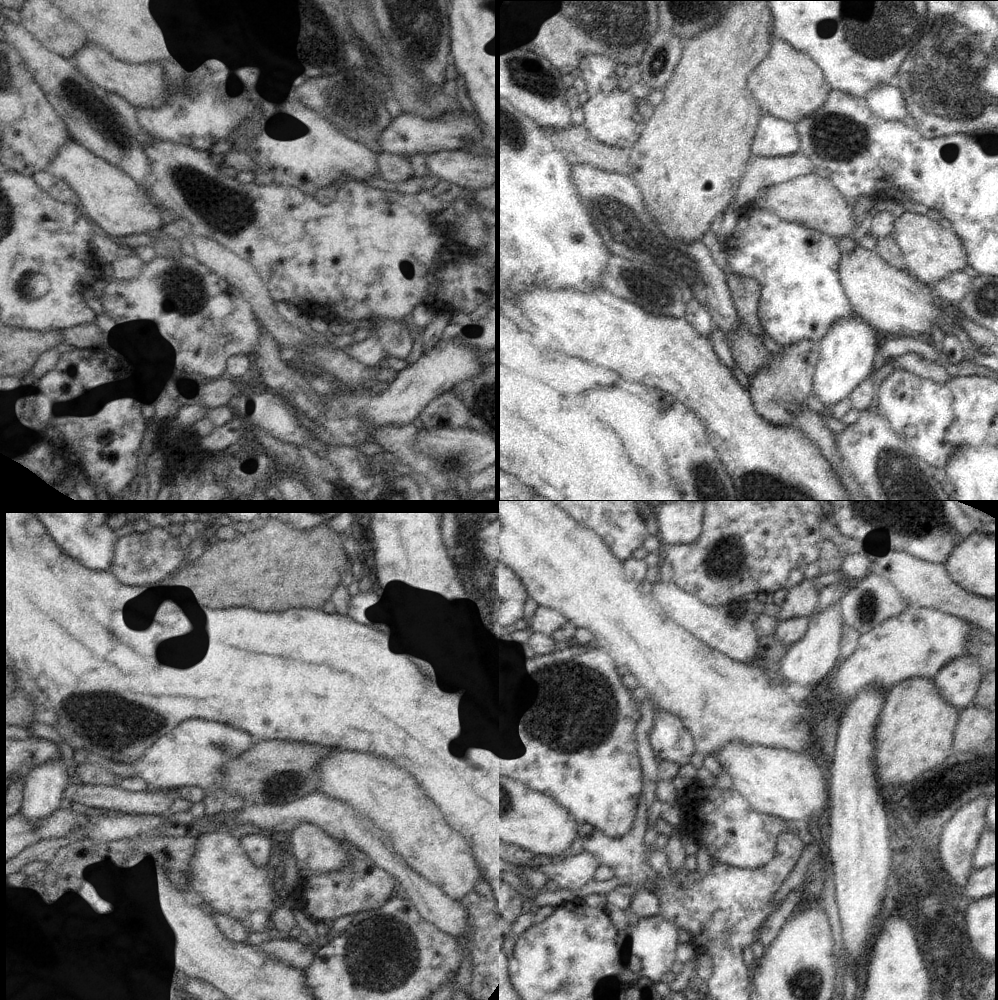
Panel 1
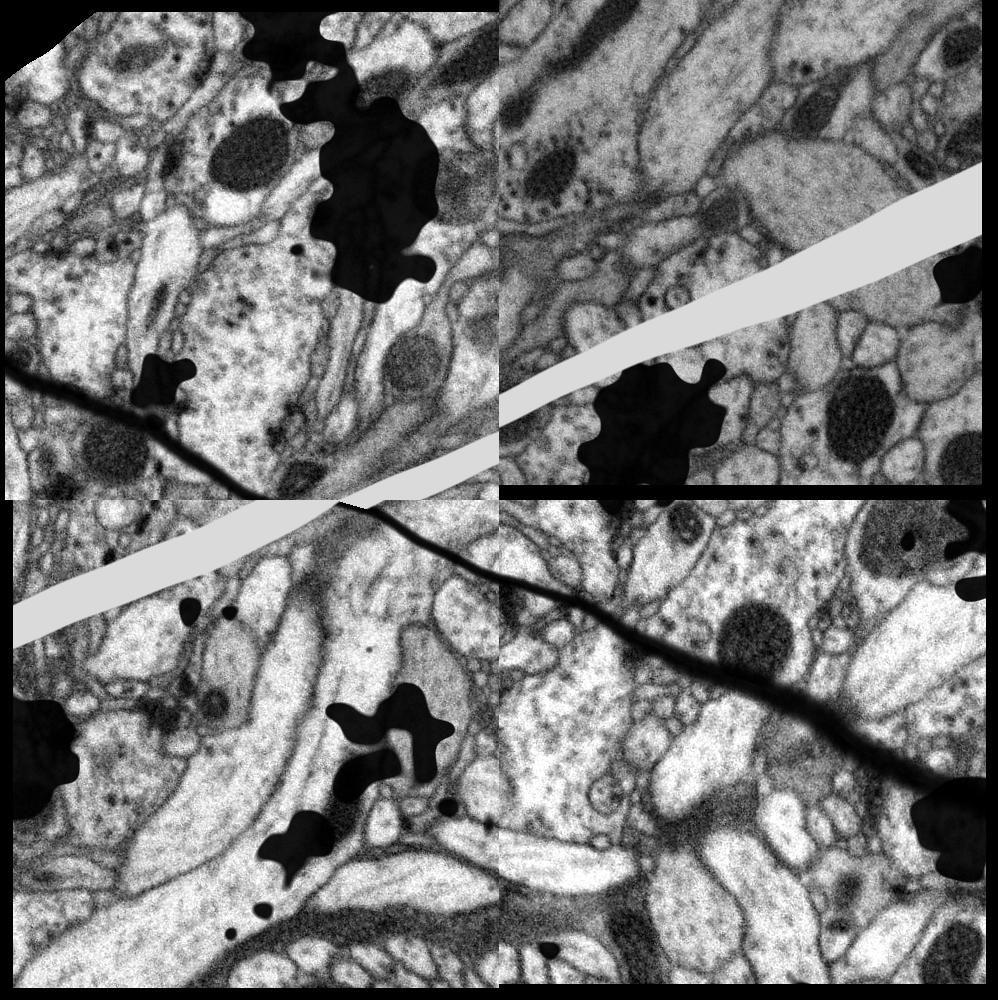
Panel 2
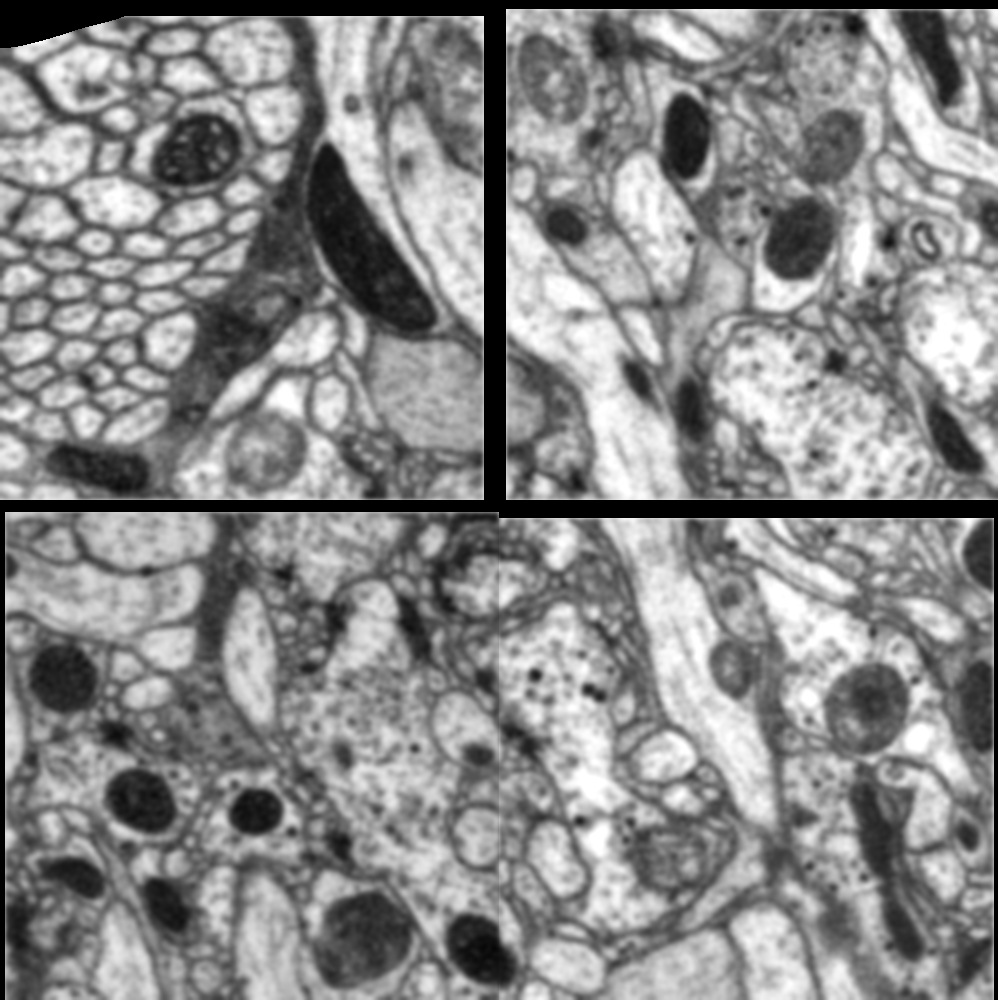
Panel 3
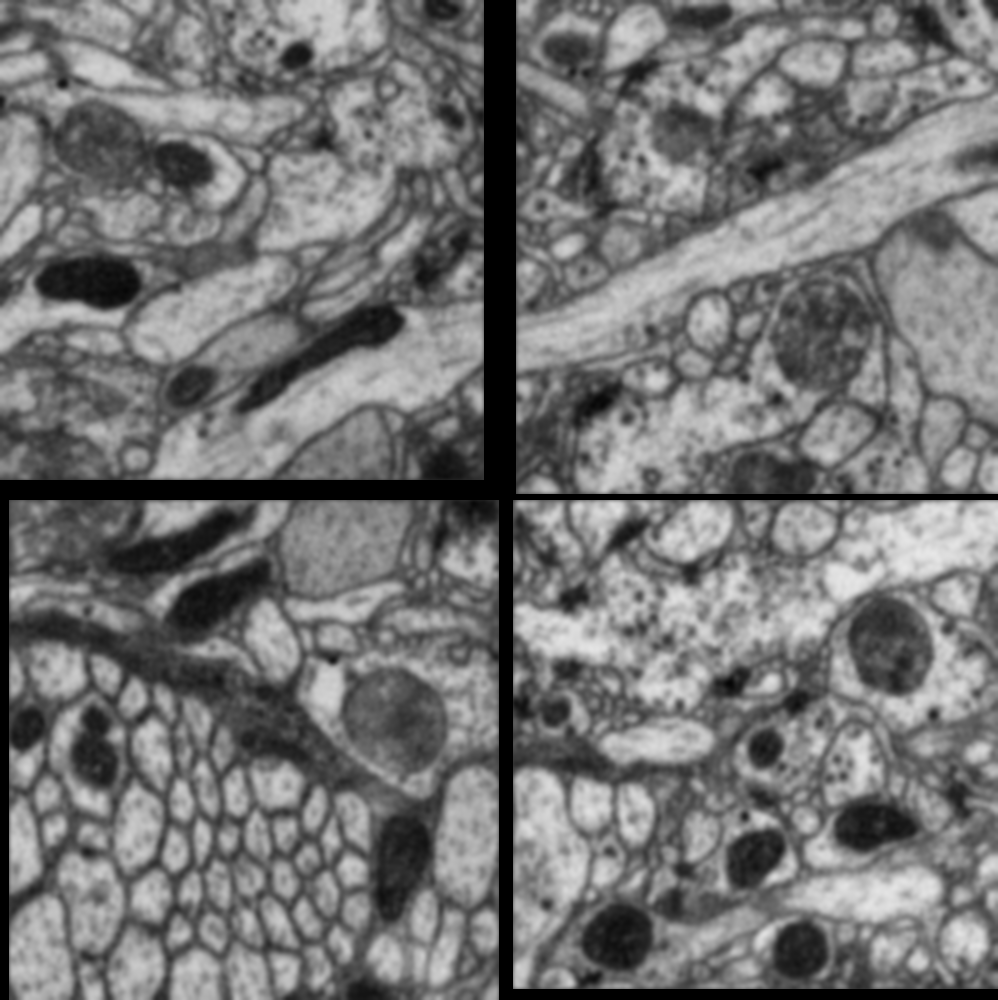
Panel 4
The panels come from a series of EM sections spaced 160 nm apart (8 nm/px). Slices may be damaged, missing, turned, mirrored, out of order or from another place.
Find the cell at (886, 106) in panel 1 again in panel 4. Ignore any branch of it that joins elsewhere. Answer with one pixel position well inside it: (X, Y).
(956, 595)

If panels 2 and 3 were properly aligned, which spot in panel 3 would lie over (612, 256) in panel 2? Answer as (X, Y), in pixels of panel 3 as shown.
(695, 819)

